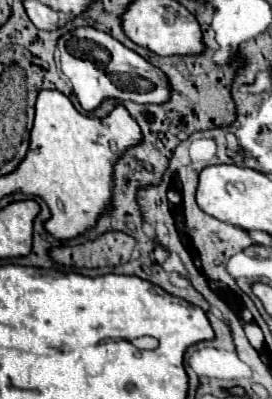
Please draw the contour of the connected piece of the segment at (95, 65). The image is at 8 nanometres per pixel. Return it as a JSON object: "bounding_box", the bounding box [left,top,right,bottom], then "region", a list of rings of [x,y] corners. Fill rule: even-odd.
{"bounding_box":[57,26,169,110],"region":[[[81,26],[57,40],[57,50],[61,54],[61,72],[69,78],[73,92],[85,110],[95,110],[105,98],[133,100],[139,104],[161,104],[169,100],[169,84],[165,74],[141,58],[137,52],[125,48],[113,36]],[[73,48],[81,48],[79,52]]]}

